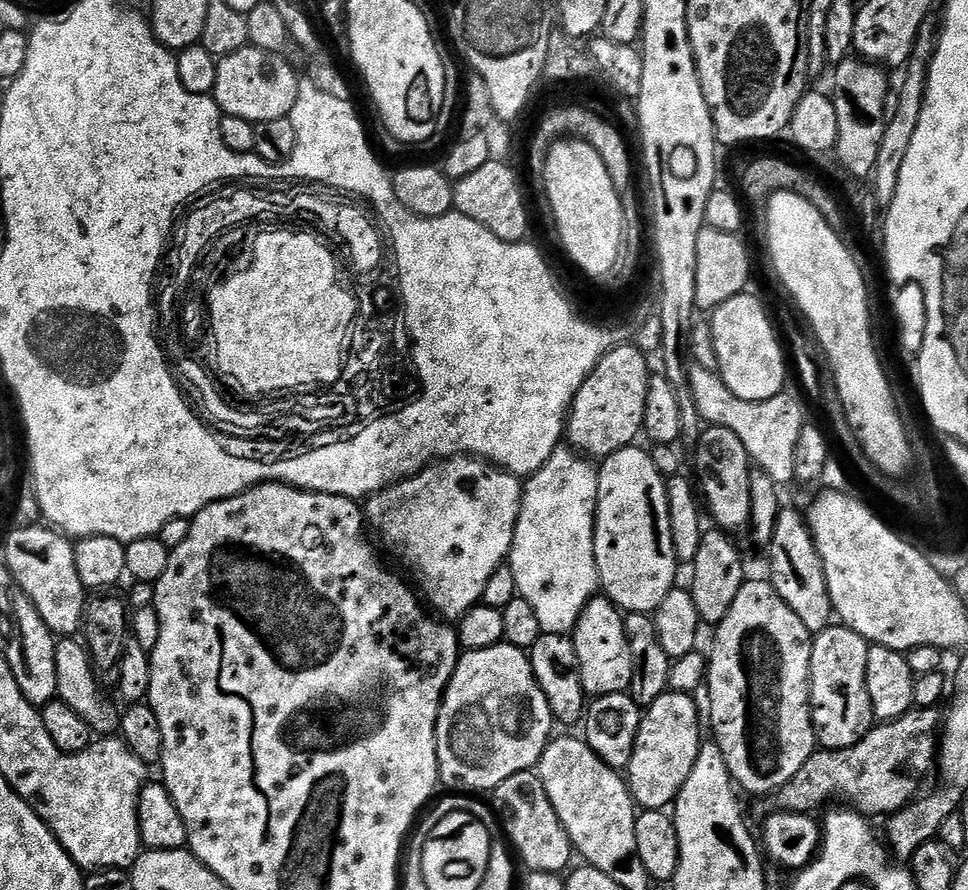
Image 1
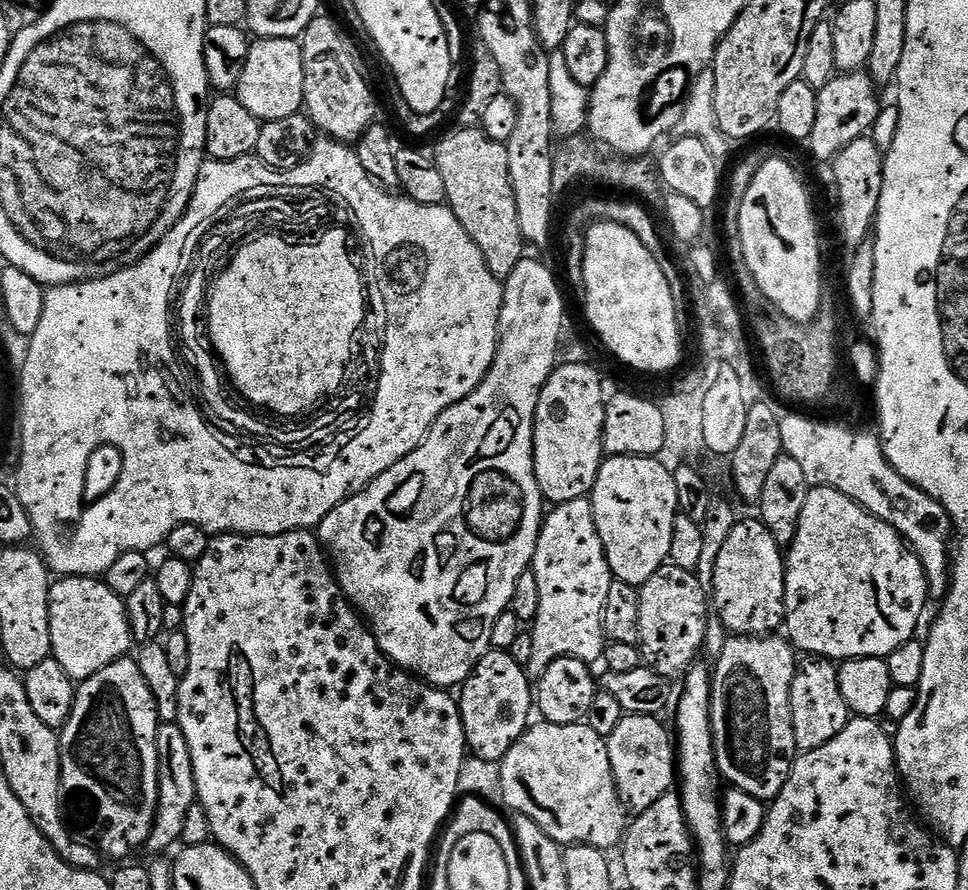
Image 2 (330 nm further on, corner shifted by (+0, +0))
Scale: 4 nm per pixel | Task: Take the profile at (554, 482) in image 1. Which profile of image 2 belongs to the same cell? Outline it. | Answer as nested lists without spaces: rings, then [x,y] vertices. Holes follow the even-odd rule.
[[[591,499],[557,504],[545,515],[544,522],[540,525],[540,537],[530,570],[534,578],[538,578],[538,614],[530,628],[533,636],[533,657],[526,667],[529,677],[539,678],[546,666],[550,666],[550,662],[563,656],[573,656],[589,666],[595,665],[595,660],[599,661],[603,657],[606,647],[602,609],[606,606],[606,594],[610,594],[614,577],[606,562],[602,538],[598,538]]]

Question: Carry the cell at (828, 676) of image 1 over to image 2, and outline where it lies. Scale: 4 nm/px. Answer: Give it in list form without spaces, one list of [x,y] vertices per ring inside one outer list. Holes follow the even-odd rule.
[[[808,658],[805,661],[805,664],[803,661],[797,667],[790,690],[794,738],[801,753],[813,752],[818,750],[818,746],[826,746],[826,742],[840,733],[850,719],[848,703],[842,698],[837,665],[827,658]]]

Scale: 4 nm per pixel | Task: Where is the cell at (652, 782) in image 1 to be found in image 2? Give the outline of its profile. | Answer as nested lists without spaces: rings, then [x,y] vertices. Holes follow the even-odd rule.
[[[625,714],[606,738],[612,777],[620,802],[629,813],[645,812],[658,798],[673,791],[678,776],[678,756],[674,751],[674,740],[656,716],[633,716]]]

